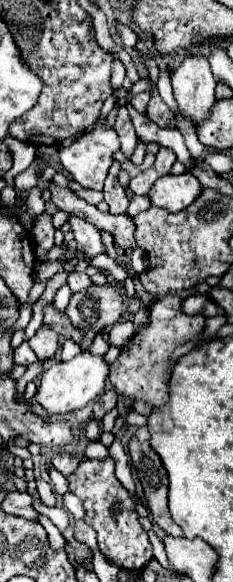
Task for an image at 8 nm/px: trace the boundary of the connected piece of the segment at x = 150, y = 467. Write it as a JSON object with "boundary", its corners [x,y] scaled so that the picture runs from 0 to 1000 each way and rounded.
{"boundary":[[[592,734],[584,747],[558,754],[567,799],[592,809],[601,830],[618,837],[627,868],[652,881],[652,895],[738,923],[790,923],[773,905],[738,895],[721,878],[721,816],[687,796],[687,785],[652,775],[635,761],[644,747],[627,734]]]}

